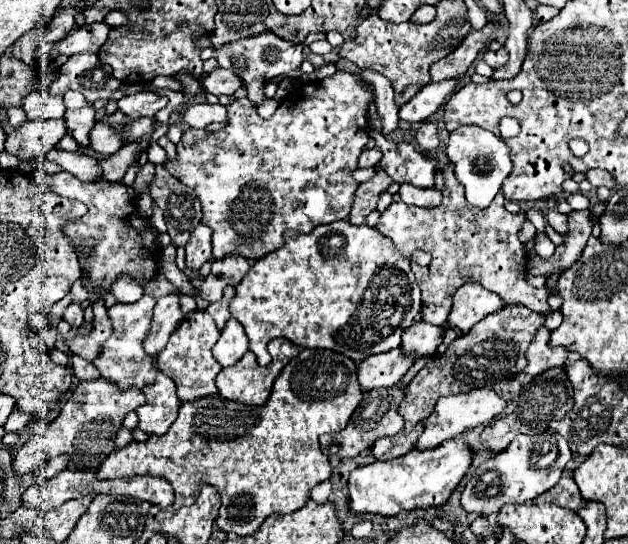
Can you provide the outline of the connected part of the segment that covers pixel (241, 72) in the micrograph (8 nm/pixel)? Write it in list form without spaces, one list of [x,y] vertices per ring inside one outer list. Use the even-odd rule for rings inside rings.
[[[267,32],[267,34],[259,34],[257,38],[245,38],[245,40],[225,44],[223,48],[219,48],[215,52],[215,56],[217,56],[217,62],[221,68],[235,70],[235,74],[245,84],[247,98],[255,106],[259,106],[263,100],[267,100],[263,94],[263,86],[265,86],[265,82],[269,82],[269,78],[275,78],[279,74],[287,74],[287,72],[299,68],[299,64],[303,62],[303,46],[287,42],[273,32]]]

